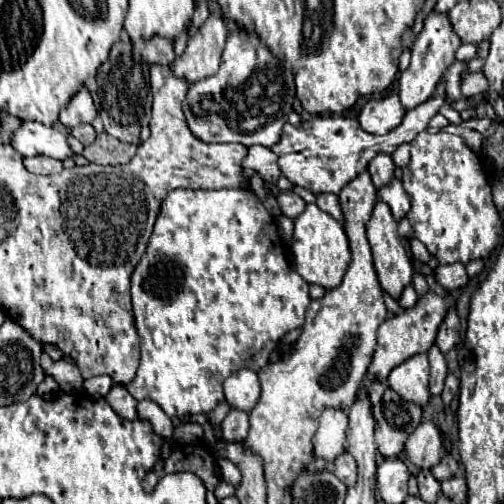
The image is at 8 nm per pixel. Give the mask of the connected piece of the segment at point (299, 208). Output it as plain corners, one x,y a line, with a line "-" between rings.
291,190
289,192
281,192
277,202
279,202
279,208
283,210
283,214
289,216
291,220
295,220
295,216
299,216
307,206
307,202
301,196
297,196
295,192
291,192

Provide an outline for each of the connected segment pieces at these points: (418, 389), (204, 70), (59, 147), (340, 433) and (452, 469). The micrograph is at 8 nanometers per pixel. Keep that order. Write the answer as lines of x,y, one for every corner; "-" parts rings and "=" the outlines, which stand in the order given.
415,354
409,360
395,366
389,374
389,386
403,400
417,406
425,406
431,398
429,394
429,364
425,354
=
209,14
193,38
189,38
185,54
173,62
173,72
185,80
197,82
219,70
221,52
227,38
227,26
221,14
=
25,120
15,136
13,136
13,148
21,156
49,156
55,160
67,160
73,156
73,150
67,144
67,138
63,132
59,132
53,126
45,126
39,122
=
327,408
321,414
319,420
319,428
313,436
313,448
315,448
315,456
333,462
339,454
343,454
347,450
347,414
343,410
335,410
335,408
=
447,454
437,466
431,468
431,474
433,474
439,482
443,482
443,480
447,480
447,478
459,476
459,474
461,474
461,468
459,468
459,462
457,462
453,456

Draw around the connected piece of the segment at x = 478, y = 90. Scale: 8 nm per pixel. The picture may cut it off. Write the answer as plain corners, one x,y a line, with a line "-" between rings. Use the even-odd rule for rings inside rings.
483,72
477,74
465,74
463,84
461,84
461,92
465,98
477,96
477,94
485,94
487,92
487,78

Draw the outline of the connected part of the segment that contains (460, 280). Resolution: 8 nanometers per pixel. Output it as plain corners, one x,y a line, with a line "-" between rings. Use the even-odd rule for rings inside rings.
459,262
457,264
449,264
449,266
437,266
435,276
437,276
437,282
449,292
453,292
453,290
457,290
457,288
467,284
465,266
459,264

